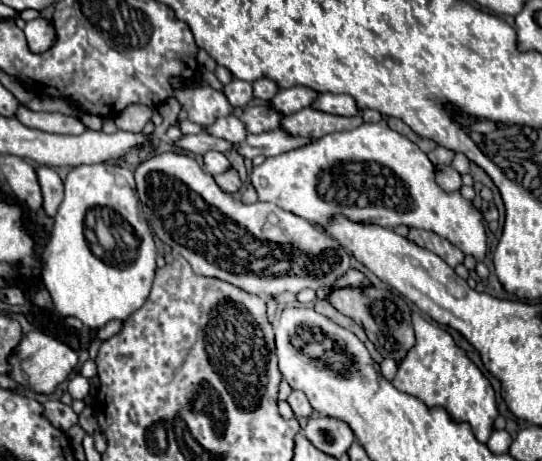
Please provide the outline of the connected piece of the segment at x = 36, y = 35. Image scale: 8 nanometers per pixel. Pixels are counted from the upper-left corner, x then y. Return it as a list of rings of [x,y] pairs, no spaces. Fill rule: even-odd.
[[[33,19],[25,25],[27,45],[33,53],[43,53],[55,43],[55,29],[47,19]]]

